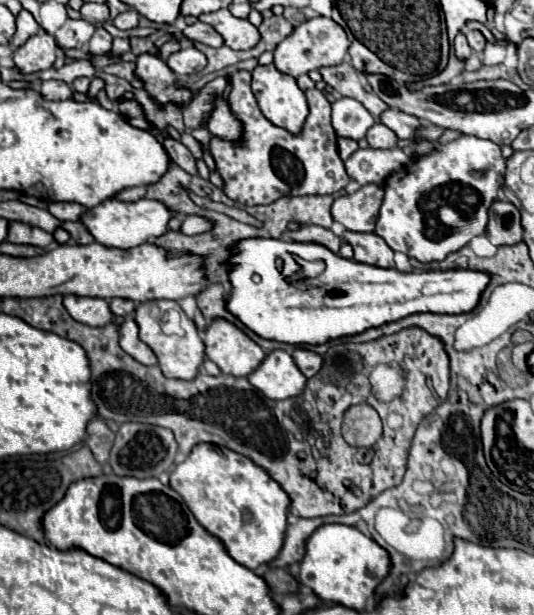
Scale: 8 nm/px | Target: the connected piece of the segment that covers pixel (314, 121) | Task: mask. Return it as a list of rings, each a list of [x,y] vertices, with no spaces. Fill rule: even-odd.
[[[236,71],[228,75],[232,85],[228,103],[234,115],[244,125],[244,137],[240,143],[228,143],[218,137],[212,137],[210,151],[214,155],[218,173],[224,179],[224,193],[244,205],[270,205],[280,197],[300,197],[300,195],[332,195],[342,191],[350,177],[346,175],[344,163],[338,155],[336,133],[330,123],[330,103],[326,95],[318,89],[308,89],[308,117],[302,133],[298,137],[286,133],[286,129],[278,129],[270,125],[254,99],[250,89],[252,73]]]

